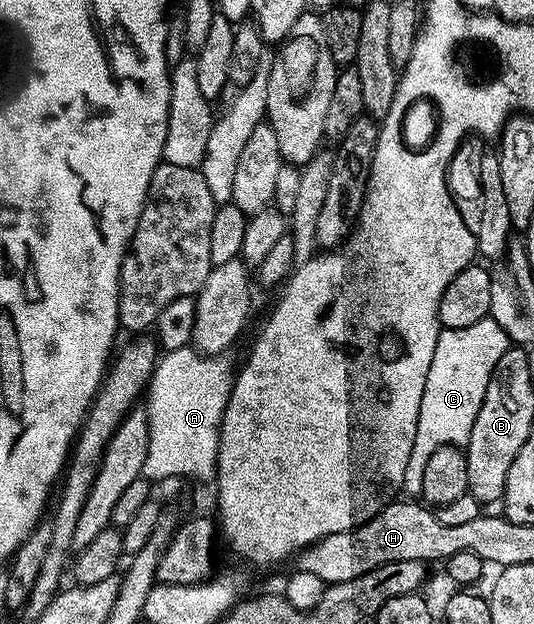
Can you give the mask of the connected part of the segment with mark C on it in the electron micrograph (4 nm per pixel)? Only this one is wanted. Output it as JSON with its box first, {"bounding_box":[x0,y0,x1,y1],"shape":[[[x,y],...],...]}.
{"bounding_box":[402,316,511,498],"shape":[[[490,316],[472,326],[442,329],[437,336],[434,357],[427,372],[423,399],[419,406],[414,445],[407,462],[402,491],[411,498],[418,497],[422,490],[423,471],[435,450],[445,445],[464,447],[469,443],[471,428],[483,404],[487,384],[497,362],[511,341],[505,330]]]}

